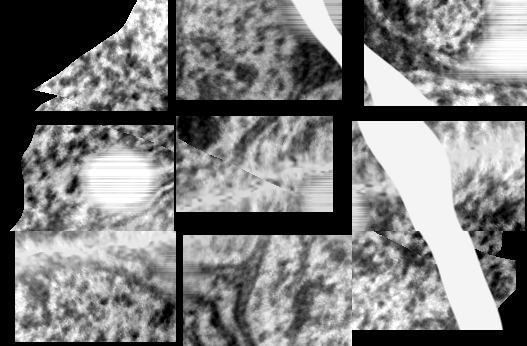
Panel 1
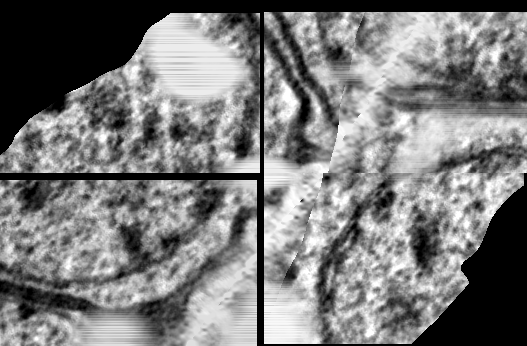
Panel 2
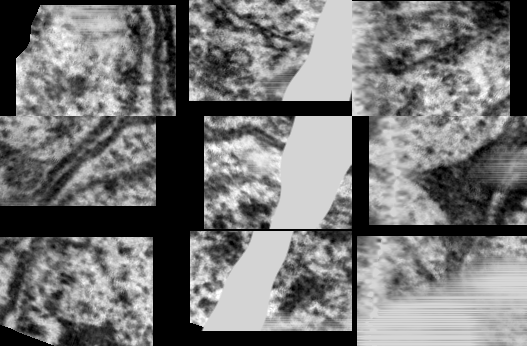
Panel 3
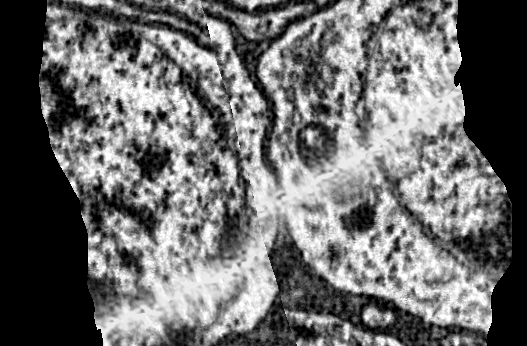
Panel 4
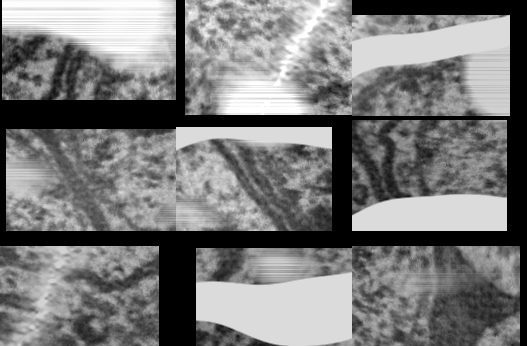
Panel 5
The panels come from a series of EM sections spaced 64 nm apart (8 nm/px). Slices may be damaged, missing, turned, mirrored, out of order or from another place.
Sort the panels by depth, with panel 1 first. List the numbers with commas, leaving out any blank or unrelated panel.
1, 3, 4, 5, 2

